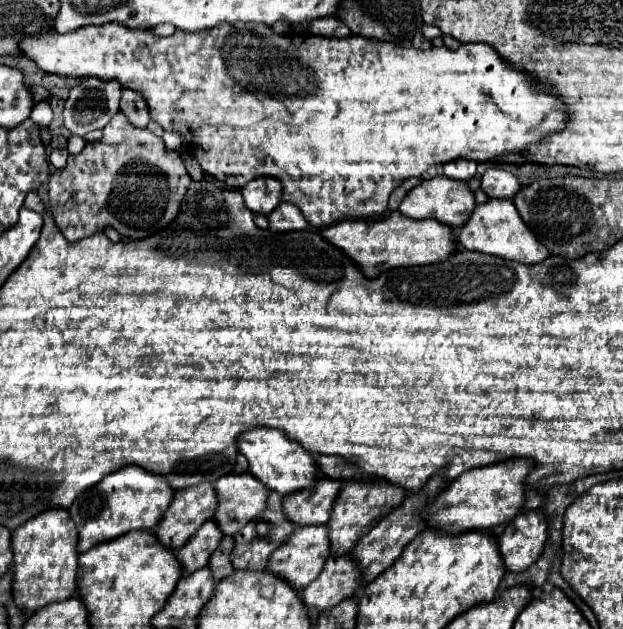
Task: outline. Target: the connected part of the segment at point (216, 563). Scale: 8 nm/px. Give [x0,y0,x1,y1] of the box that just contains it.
[209,550,233,582]

